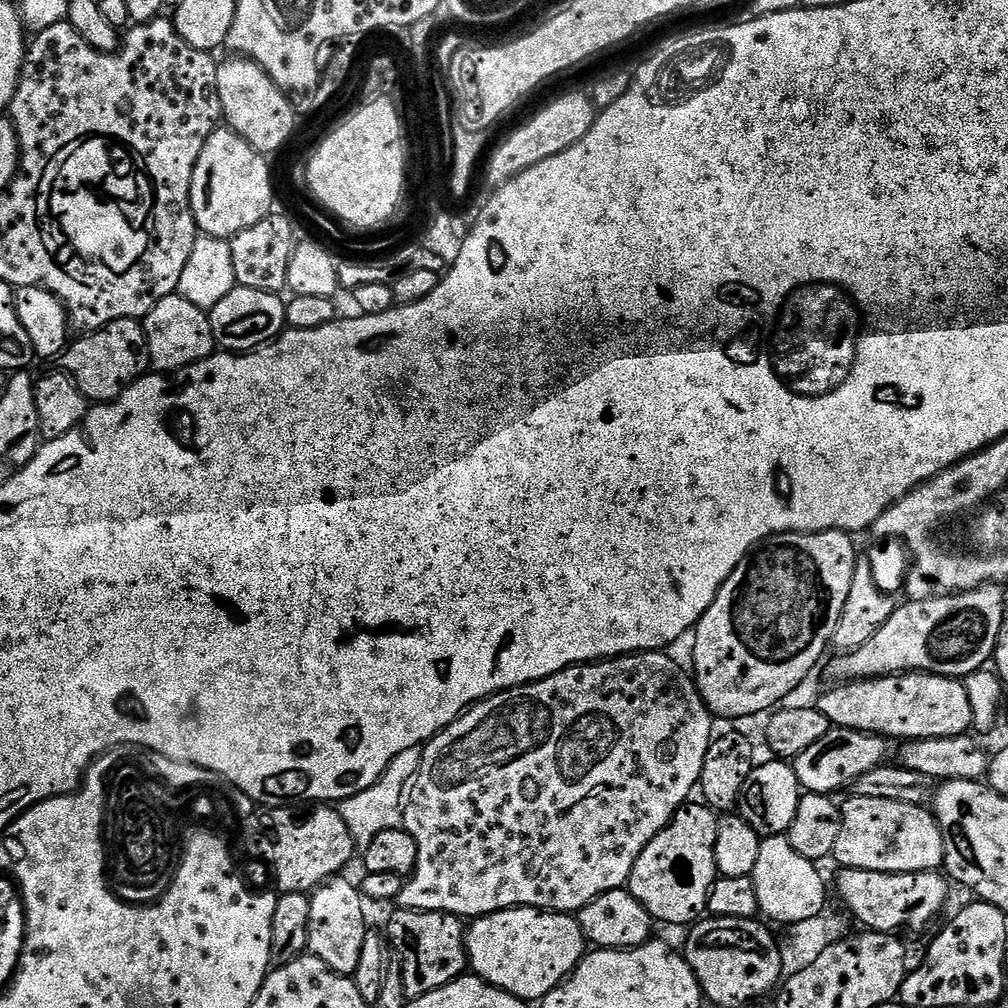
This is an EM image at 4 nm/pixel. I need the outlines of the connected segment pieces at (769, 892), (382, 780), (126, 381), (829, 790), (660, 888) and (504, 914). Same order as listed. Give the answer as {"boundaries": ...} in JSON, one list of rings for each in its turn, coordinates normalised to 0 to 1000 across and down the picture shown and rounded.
{"boundaries":[[[[781,828],[757,830],[752,843],[752,855],[745,867],[748,887],[752,887],[753,908],[767,918],[785,919],[816,906],[819,901],[817,873],[810,861],[813,860],[807,854],[796,851],[796,847],[784,839]]],[[[420,741],[399,744],[395,752],[385,758],[385,763],[363,784],[351,788],[347,792],[336,795],[335,805],[339,815],[343,815],[343,823],[347,823],[347,831],[353,836],[354,842],[360,843],[383,823],[401,820],[401,803],[403,801],[403,787],[413,773],[417,757],[419,756]]],[[[139,317],[109,319],[104,325],[72,336],[58,355],[59,368],[71,376],[88,399],[109,401],[148,368],[147,340]]],[[[822,721],[821,727],[808,740],[796,744],[790,753],[785,755],[786,762],[798,786],[811,786],[816,790],[825,790],[840,783],[855,768],[863,768],[863,764],[872,761],[882,753],[882,735],[876,730],[866,730],[864,726],[852,726],[846,722]]],[[[684,796],[674,802],[669,808],[667,816],[655,824],[637,843],[633,855],[629,855],[629,863],[625,867],[621,878],[622,884],[627,886],[633,895],[647,908],[648,914],[659,917],[679,917],[686,919],[699,908],[702,900],[702,888],[706,877],[712,872],[709,857],[709,836],[712,828],[711,807],[697,796]]],[[[503,901],[497,905],[491,905],[485,909],[473,909],[463,918],[462,921],[462,936],[464,938],[464,955],[467,963],[475,968],[477,972],[483,972],[484,975],[489,976],[492,980],[497,980],[500,984],[505,984],[507,988],[512,988],[514,991],[521,994],[539,993],[540,989],[545,988],[551,980],[563,972],[566,968],[567,963],[572,960],[575,953],[581,947],[581,934],[579,931],[579,924],[575,922],[574,912],[570,908],[561,907],[558,905],[542,905],[535,901]]]]}

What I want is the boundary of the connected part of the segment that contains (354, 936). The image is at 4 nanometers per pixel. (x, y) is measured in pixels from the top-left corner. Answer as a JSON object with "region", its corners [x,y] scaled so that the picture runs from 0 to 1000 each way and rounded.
{"region":[[[342,871],[324,873],[308,889],[308,919],[306,944],[313,948],[336,968],[352,969],[355,954],[359,951],[359,935],[367,923],[361,914],[363,894],[354,878]]]}

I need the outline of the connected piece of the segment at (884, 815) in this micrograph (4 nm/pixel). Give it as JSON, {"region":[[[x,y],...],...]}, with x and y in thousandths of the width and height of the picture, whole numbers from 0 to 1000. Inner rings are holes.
{"region":[[[848,788],[836,795],[835,823],[827,835],[825,849],[833,861],[850,861],[864,865],[928,865],[937,860],[935,823],[928,809],[920,801],[903,800],[899,796],[883,796],[883,792],[855,792]]]}

